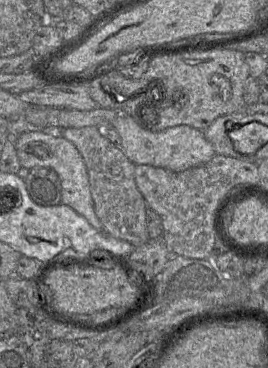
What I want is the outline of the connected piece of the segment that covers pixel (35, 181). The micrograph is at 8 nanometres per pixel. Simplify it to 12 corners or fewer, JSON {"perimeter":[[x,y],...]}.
{"perimeter":[[31,168],[24,181],[37,204],[61,204],[55,170]]}

